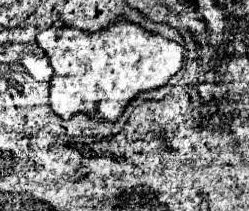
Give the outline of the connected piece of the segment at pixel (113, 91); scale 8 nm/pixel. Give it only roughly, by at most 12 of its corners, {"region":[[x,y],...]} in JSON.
{"region":[[131,22],[47,28],[49,104],[117,122],[183,48]]}

